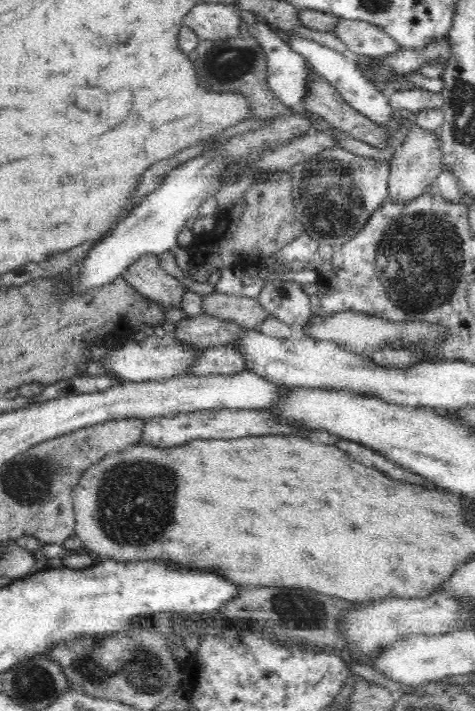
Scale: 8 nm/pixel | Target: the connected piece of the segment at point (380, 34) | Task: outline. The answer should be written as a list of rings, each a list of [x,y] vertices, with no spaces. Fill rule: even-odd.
[[[340,19],[333,31],[346,48],[357,55],[378,58],[393,55],[400,49],[399,44],[380,27],[361,20]]]

